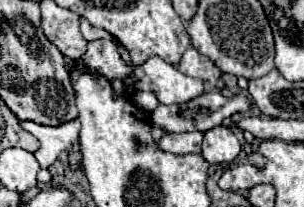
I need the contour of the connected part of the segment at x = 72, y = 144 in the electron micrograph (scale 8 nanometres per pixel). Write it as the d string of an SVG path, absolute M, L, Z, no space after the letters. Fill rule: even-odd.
M78 119L64 123L62 127L42 127L30 121L22 121L20 125L40 141L40 149L34 155L41 168L48 168L64 151L68 152L70 169L80 167L82 157L80 157L80 143L78 143L78 131L80 131Z

